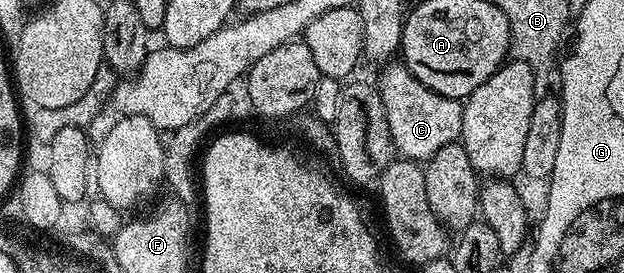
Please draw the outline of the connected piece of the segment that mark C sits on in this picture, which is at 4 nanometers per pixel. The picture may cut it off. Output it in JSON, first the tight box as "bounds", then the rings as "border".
{"bounds":[376,64,463,164],"border":[[[405,64],[394,65],[387,65],[383,69],[387,70],[376,80],[376,87],[383,100],[395,151],[403,159],[422,164],[436,156],[440,148],[461,139],[463,103],[449,99],[448,96],[438,95],[425,87],[420,80],[414,78]]]}

